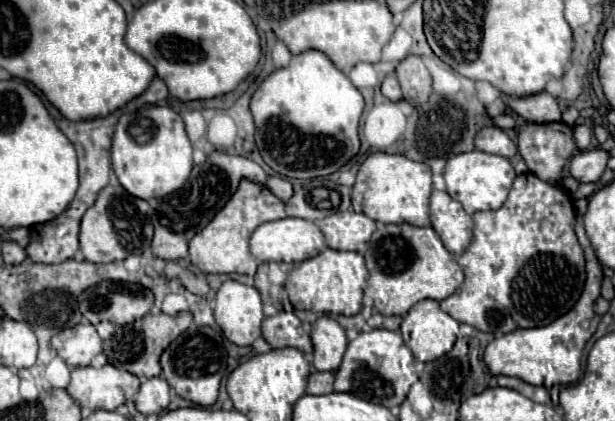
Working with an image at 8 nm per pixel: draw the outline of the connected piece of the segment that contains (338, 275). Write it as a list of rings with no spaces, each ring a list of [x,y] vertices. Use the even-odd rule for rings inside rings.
[[[326,249],[316,257],[294,265],[286,279],[286,291],[294,309],[306,309],[314,313],[356,315],[362,309],[362,289],[366,279],[368,269],[360,253]]]

